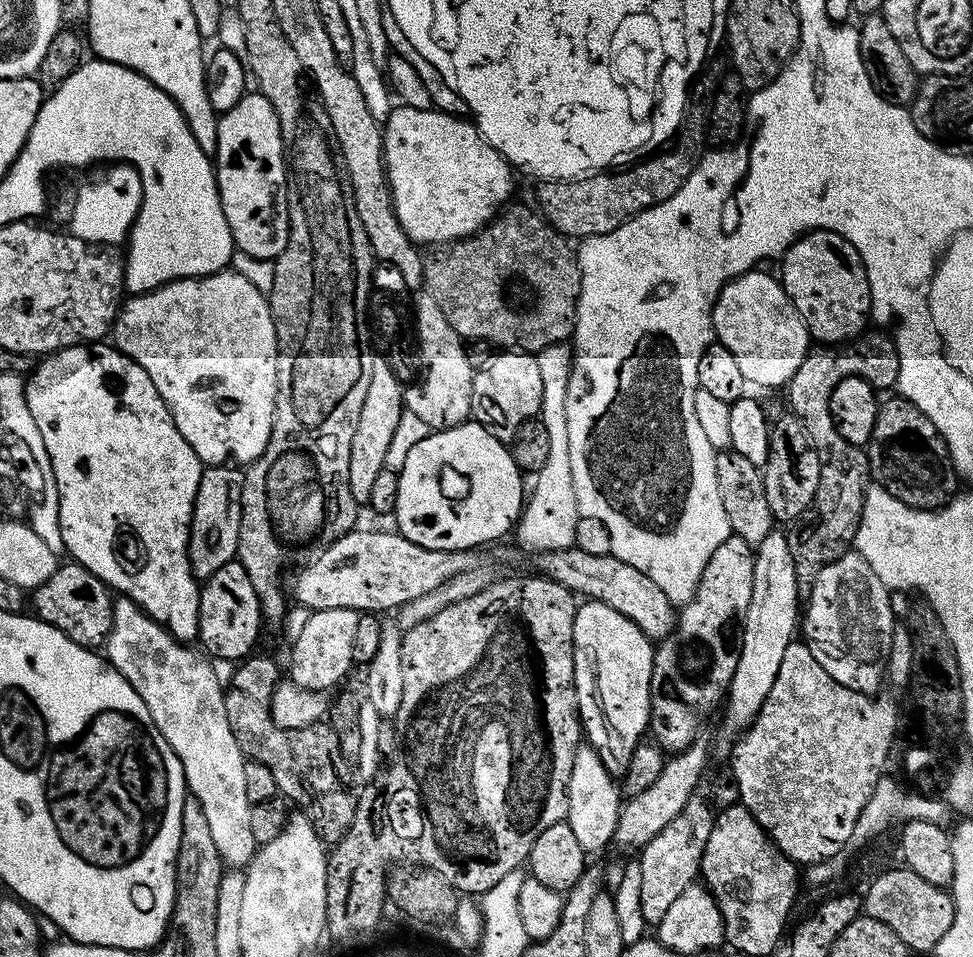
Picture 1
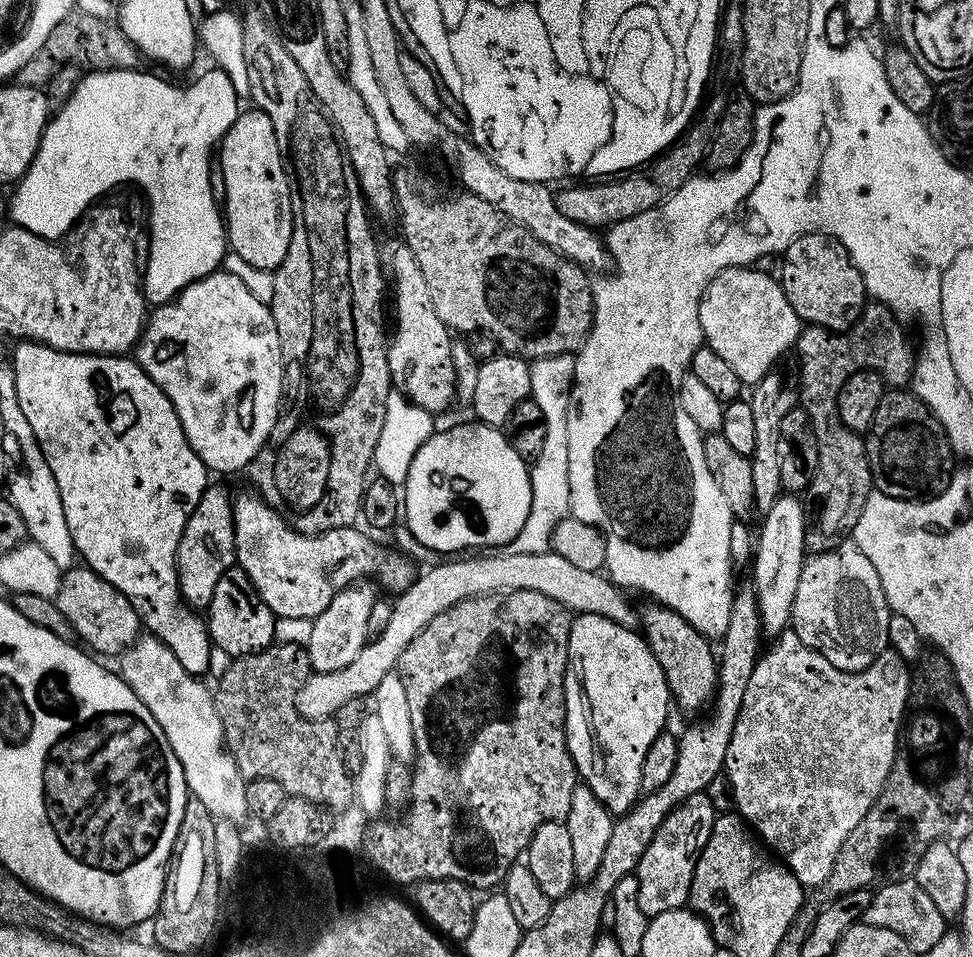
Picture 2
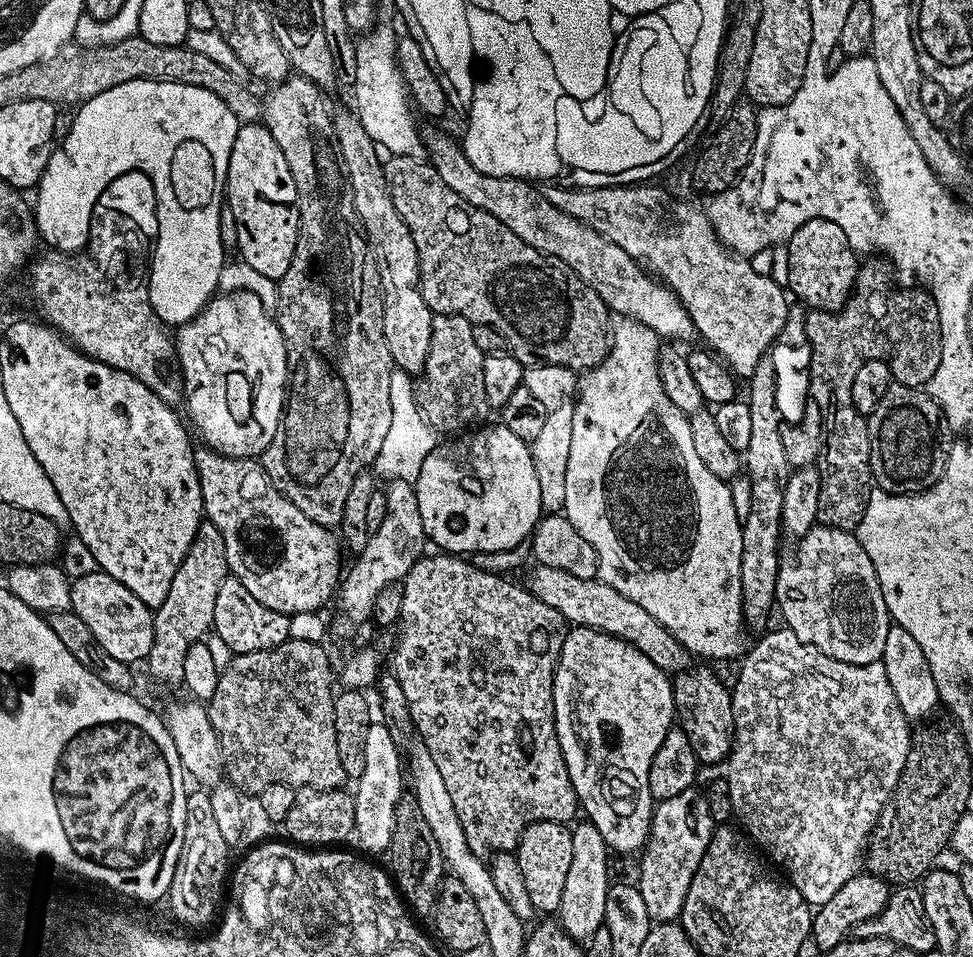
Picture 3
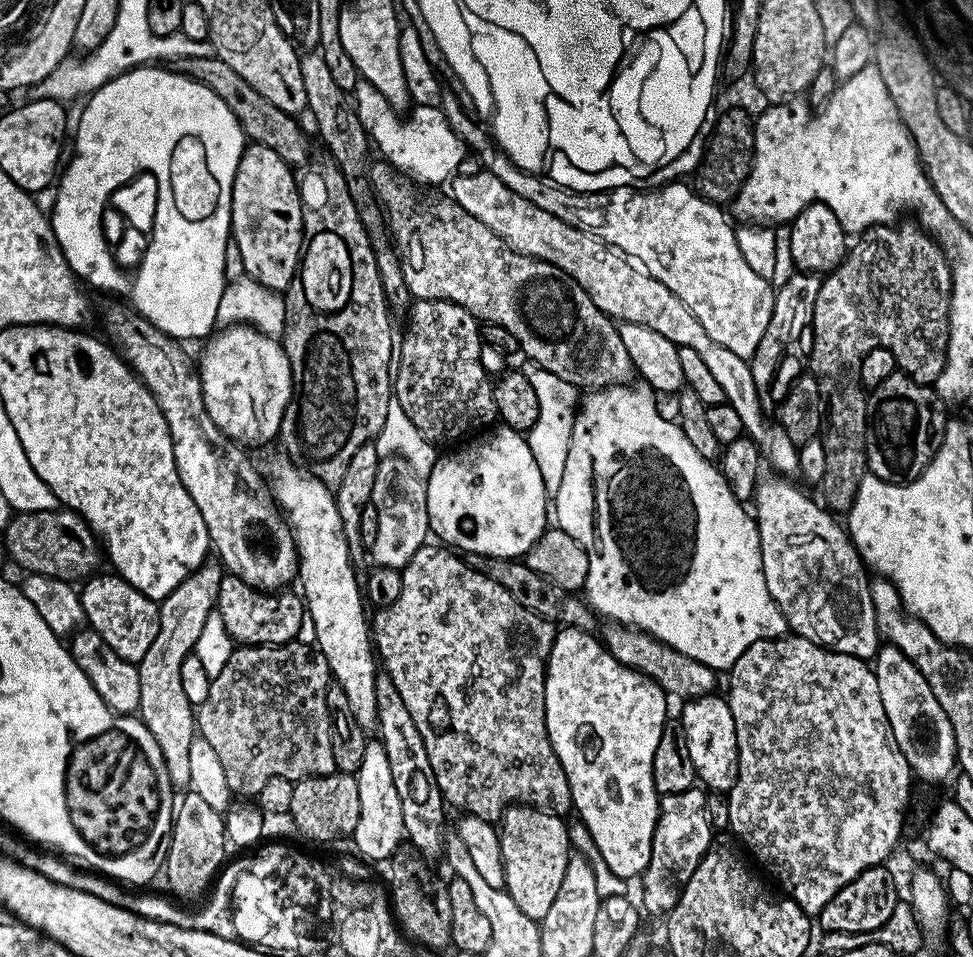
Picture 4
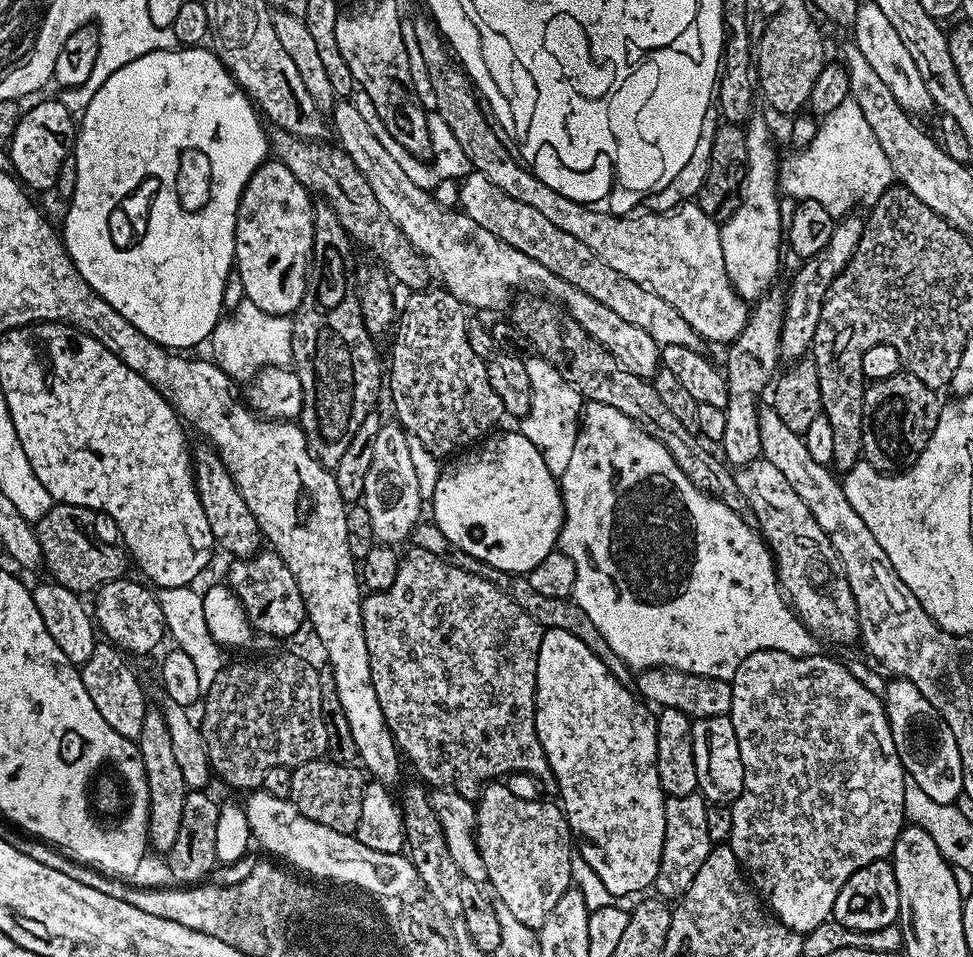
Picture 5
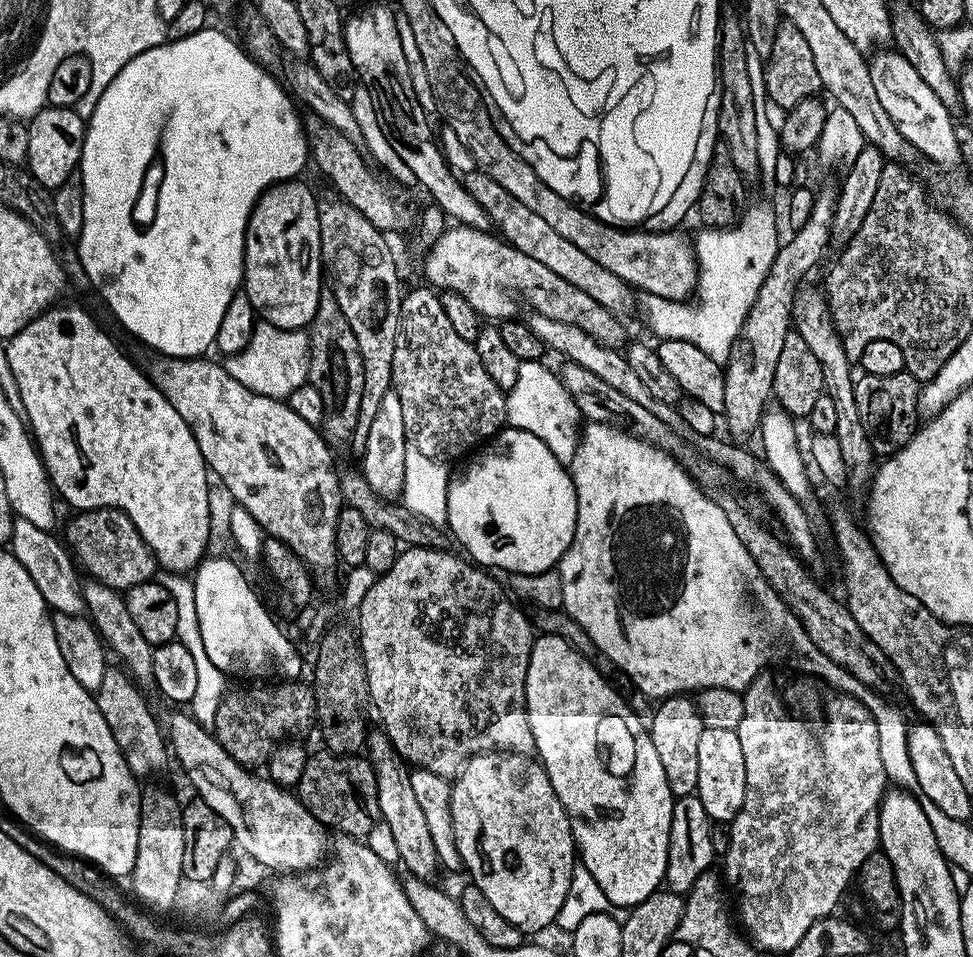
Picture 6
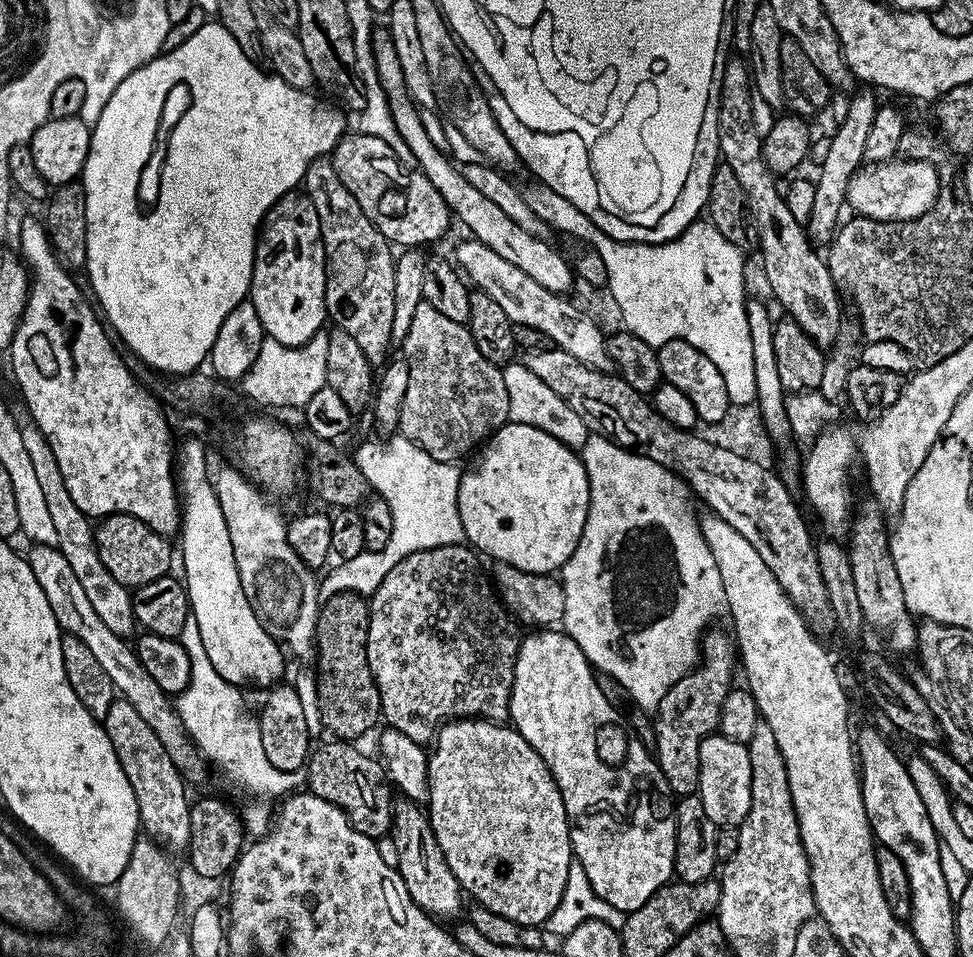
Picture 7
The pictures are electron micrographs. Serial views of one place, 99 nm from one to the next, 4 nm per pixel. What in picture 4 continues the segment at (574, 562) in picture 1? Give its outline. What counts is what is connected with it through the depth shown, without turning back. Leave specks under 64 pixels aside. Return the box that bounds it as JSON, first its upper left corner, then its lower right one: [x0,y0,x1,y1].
[678,694,738,794]

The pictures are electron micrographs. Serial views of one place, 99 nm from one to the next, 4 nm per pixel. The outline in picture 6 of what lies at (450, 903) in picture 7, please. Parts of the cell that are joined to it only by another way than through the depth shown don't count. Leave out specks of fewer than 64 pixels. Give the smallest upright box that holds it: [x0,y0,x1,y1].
[366,730,438,881]

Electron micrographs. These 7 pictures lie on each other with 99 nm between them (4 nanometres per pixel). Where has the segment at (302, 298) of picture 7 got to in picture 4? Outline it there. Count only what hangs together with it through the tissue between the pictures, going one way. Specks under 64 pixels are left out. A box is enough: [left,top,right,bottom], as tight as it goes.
[230,143,304,293]

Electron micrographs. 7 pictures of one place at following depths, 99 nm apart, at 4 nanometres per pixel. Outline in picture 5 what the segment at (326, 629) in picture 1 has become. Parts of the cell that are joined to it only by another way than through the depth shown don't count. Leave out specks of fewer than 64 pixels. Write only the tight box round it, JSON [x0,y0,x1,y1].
[362,423,424,546]

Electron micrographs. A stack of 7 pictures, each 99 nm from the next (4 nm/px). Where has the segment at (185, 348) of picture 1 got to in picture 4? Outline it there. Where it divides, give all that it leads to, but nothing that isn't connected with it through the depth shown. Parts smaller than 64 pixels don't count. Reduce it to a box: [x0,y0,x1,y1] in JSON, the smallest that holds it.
[198,324,292,446]

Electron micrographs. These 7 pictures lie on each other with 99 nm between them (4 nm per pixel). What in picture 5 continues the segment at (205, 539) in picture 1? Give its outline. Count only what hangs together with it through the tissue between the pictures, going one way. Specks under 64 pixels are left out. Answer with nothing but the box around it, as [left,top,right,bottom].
[138,710,186,854]

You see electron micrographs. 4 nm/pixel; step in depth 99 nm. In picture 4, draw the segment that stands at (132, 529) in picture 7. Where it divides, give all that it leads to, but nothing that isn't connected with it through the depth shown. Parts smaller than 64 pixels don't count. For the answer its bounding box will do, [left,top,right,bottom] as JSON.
[2,510,102,582]

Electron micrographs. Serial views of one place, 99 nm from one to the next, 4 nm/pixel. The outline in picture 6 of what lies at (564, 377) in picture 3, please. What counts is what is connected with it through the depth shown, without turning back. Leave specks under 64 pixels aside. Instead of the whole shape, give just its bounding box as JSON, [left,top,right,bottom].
[505,360,582,465]

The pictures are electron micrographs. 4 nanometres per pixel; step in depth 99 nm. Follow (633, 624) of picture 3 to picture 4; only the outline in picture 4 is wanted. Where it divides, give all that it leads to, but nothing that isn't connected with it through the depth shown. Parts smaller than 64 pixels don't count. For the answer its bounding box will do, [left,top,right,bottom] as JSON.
[602,622,717,702]

